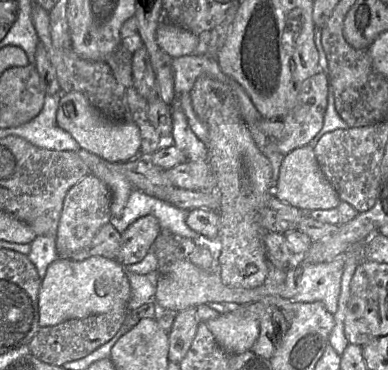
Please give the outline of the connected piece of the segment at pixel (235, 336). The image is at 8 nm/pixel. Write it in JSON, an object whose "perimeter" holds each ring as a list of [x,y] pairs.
{"perimeter":[[[237,311],[222,313],[205,323],[219,346],[232,354],[251,350],[259,335],[257,320]]]}

